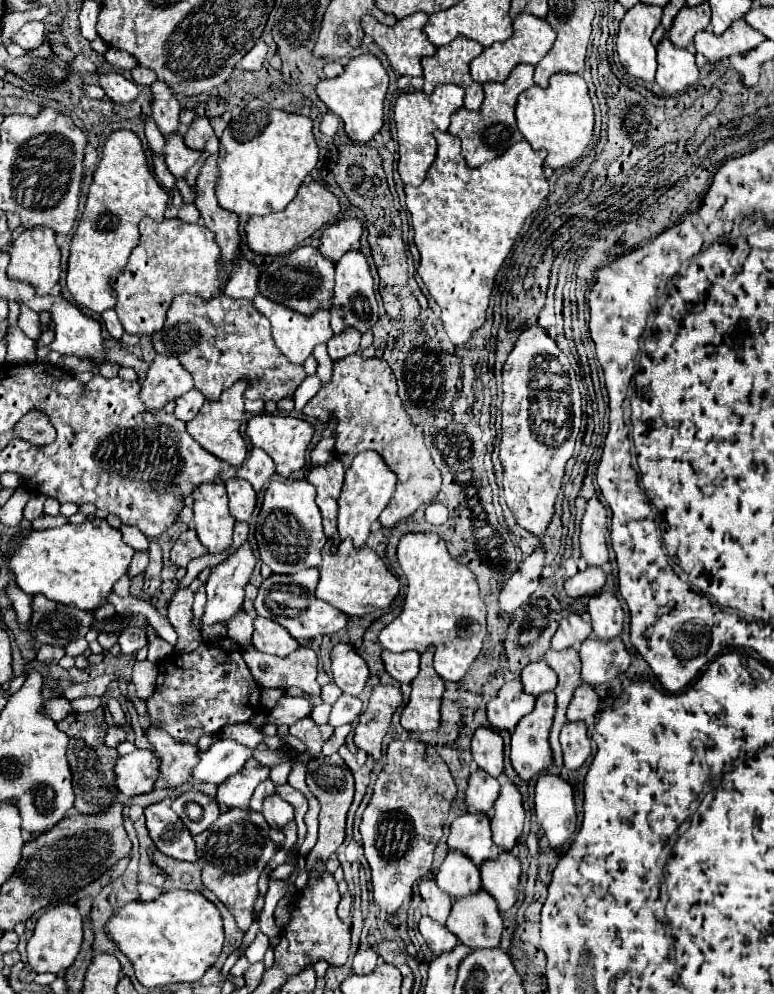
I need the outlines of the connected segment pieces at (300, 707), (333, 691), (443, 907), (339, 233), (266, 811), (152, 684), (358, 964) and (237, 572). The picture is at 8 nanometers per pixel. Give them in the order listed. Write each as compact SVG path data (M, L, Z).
M284 695L270 711L268 711L268 721L276 725L292 725L294 721L310 715L312 707L306 697L290 697Z
M328 683L328 685L322 687L322 695L320 695L320 699L322 699L324 703L330 703L330 705L332 705L340 695L342 695L342 691L340 691L334 683Z
M422 879L420 881L420 895L422 895L422 901L426 903L426 909L428 909L428 915L432 919L436 919L438 923L446 923L446 917L450 915L450 895L444 893L434 879Z
M340 219L328 225L320 235L320 253L330 259L338 261L342 253L354 249L362 237L362 221L360 219Z
M270 795L264 799L262 815L272 829L278 829L278 827L282 827L294 819L294 807L288 801L284 801L282 797Z
M138 661L134 665L132 671L132 685L134 685L134 697L146 701L152 697L154 689L156 689L156 675L158 675L158 667L154 663L146 661Z
M358 949L352 963L352 971L358 975L368 975L376 967L376 959L378 959L378 953L374 949Z
M246 541L234 555L212 569L206 583L206 605L200 617L200 625L214 625L228 621L244 601L244 585L254 571L254 555Z

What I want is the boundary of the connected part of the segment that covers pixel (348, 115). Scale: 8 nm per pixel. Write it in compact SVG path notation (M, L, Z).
M362 53L358 57L352 57L344 65L344 73L334 79L324 79L316 85L316 95L320 101L336 113L344 121L344 131L354 143L366 143L370 141L382 127L382 107L384 107L384 95L388 89L388 73L378 61L378 57L370 53Z

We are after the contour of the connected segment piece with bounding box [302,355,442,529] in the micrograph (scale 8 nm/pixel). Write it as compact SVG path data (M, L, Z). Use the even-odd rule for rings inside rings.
M350 355L334 363L332 381L322 387L302 409L306 417L320 419L324 425L330 423L330 415L336 417L334 455L344 463L346 469L360 451L372 449L380 453L386 465L396 473L396 493L380 513L380 523L386 529L410 517L420 505L432 503L440 491L442 481L440 469L434 465L430 449L424 445L422 427L412 423L396 391L398 387L394 373L384 359L374 357L364 361L360 355Z

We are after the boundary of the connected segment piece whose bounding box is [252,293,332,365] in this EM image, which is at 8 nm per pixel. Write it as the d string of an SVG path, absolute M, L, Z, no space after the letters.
M258 293L254 299L252 299L252 305L264 315L270 319L272 323L272 339L276 343L276 347L286 355L286 359L294 365L302 365L306 361L308 355L312 355L312 349L318 345L318 343L326 343L332 333L330 333L330 313L326 309L318 309L314 315L306 317L298 311L292 311L290 307L286 305L280 305L280 303L274 303L270 299L266 299L262 293Z

